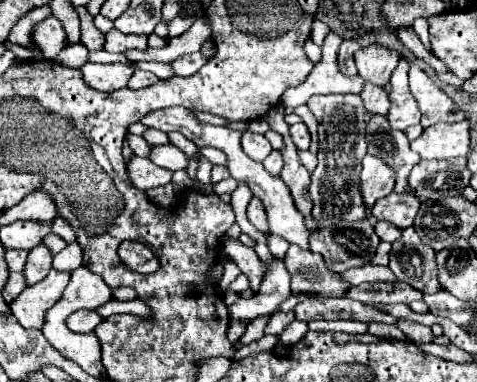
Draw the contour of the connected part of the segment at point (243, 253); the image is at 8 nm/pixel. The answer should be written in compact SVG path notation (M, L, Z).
M223 236L221 246L235 260L235 264L241 268L241 272L249 278L249 288L253 290L253 294L257 294L257 290L259 290L259 286L263 282L263 276L265 276L269 266L255 254L253 248L247 248L241 240Z

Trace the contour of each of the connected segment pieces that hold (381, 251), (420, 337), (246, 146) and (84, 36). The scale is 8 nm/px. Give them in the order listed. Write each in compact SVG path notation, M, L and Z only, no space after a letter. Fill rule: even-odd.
M381 242L375 256L371 258L371 264L379 264L379 266L387 266L389 264L389 250L391 250L391 244L389 242Z
M397 318L395 320L395 326L413 342L431 342L433 340L433 332L429 326L423 326L423 324L417 324L417 322L411 322L411 320L405 320L405 318Z
M243 132L241 146L243 146L243 152L255 162L263 162L273 150L263 134L253 134L253 132Z
M81 12L81 42L89 48L89 50L103 50L105 44L105 34L99 32L93 24L93 16L89 12Z

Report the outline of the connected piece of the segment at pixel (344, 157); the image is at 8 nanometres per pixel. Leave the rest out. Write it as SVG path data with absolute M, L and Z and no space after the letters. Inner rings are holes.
M329 94L329 96L311 96L307 100L307 106L319 120L319 152L317 152L317 168L311 174L311 198L315 202L313 206L313 218L319 222L319 228L337 226L343 222L355 222L367 216L367 210L363 208L363 200L359 196L359 164L361 158L367 154L367 140L365 140L365 108L361 102L361 96L357 94Z

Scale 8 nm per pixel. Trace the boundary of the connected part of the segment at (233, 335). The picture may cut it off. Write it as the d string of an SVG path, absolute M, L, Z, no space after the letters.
M234 319L230 320L227 328L227 337L231 343L236 343L236 341L241 338L245 332L245 328L247 328L247 324L249 324L249 322L245 322L245 320L243 320L243 322Z

